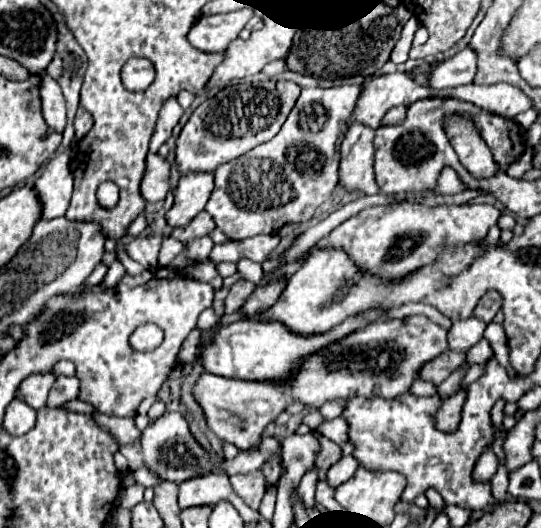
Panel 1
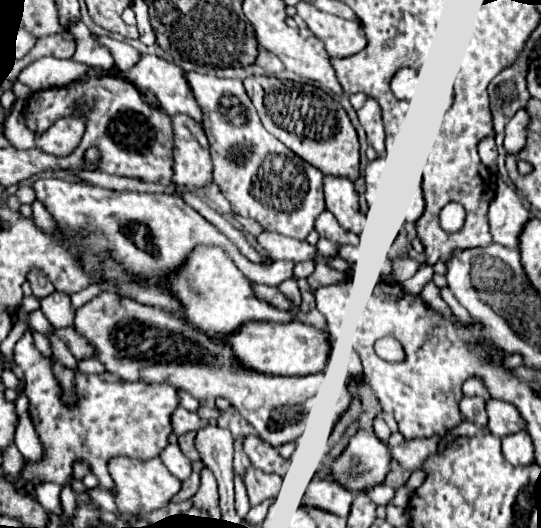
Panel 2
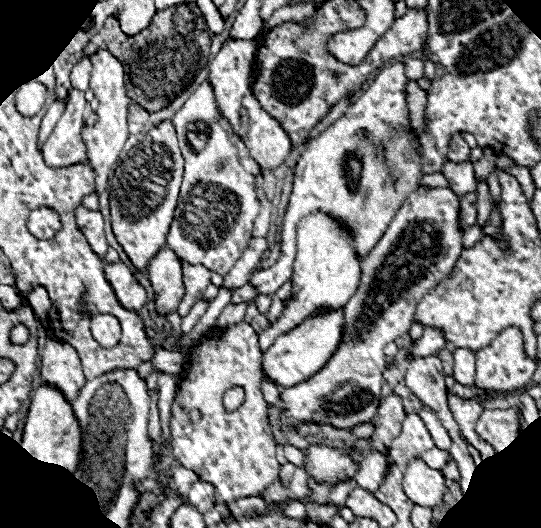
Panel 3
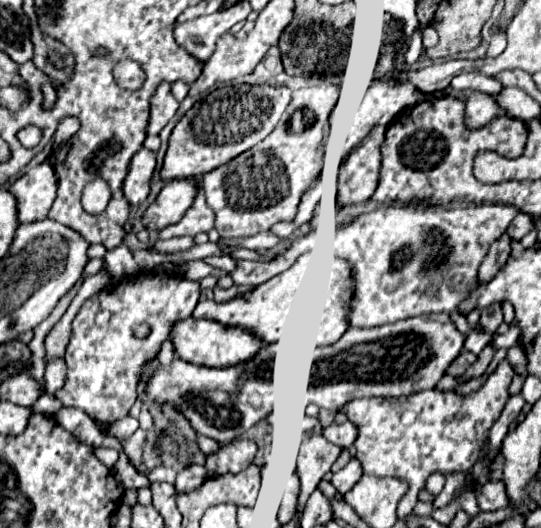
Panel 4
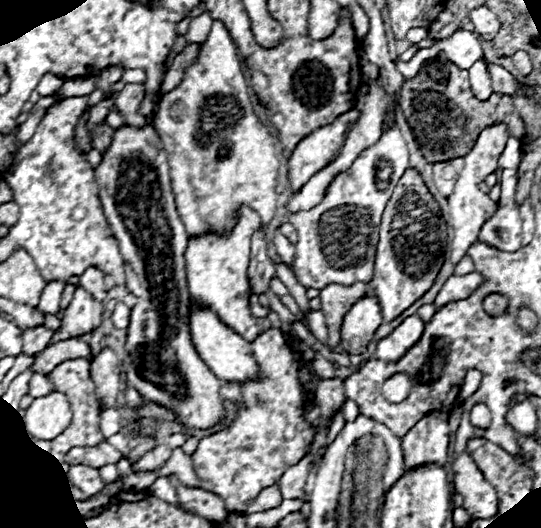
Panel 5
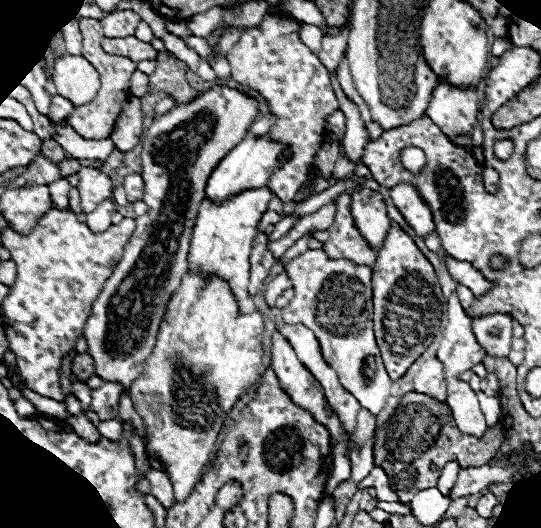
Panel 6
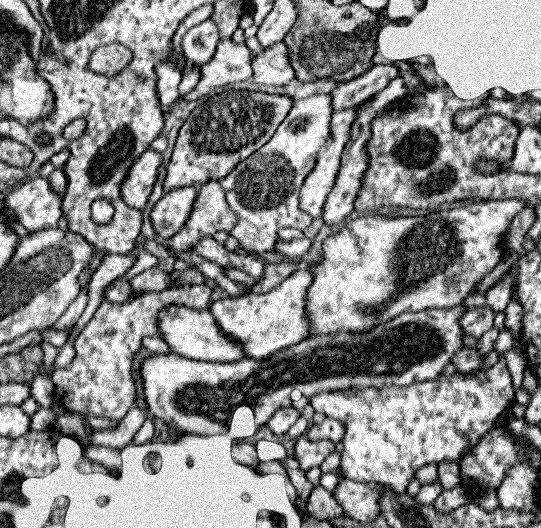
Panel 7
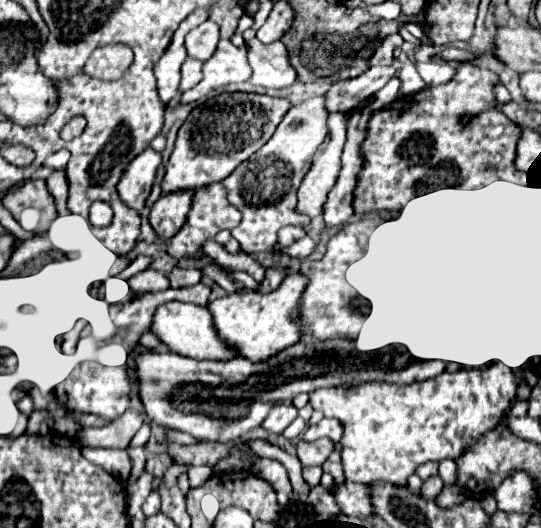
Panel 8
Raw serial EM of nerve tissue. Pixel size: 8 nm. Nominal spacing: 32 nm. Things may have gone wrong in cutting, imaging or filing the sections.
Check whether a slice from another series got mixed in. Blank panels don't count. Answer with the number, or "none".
none

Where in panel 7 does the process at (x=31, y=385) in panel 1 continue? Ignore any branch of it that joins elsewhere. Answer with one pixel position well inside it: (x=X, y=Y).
(x=14, y=394)

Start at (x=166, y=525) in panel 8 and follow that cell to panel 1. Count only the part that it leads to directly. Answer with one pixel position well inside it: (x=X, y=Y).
(x=145, y=518)

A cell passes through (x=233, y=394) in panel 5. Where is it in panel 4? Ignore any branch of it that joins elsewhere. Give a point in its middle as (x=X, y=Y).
(x=167, y=354)

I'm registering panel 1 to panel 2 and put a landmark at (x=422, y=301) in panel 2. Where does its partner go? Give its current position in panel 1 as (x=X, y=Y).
(x=121, y=284)

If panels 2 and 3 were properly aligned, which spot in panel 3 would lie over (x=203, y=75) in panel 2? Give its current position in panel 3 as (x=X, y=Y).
(x=196, y=89)

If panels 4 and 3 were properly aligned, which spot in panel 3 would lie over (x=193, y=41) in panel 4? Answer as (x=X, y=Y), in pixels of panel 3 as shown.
(x=63, y=156)

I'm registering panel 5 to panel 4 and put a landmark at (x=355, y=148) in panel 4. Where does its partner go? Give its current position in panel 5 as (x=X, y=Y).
(x=343, y=143)

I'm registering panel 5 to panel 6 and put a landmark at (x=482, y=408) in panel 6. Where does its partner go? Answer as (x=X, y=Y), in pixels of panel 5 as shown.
(x=502, y=156)

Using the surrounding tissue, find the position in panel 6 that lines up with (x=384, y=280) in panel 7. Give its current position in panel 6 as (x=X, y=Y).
(x=193, y=348)

